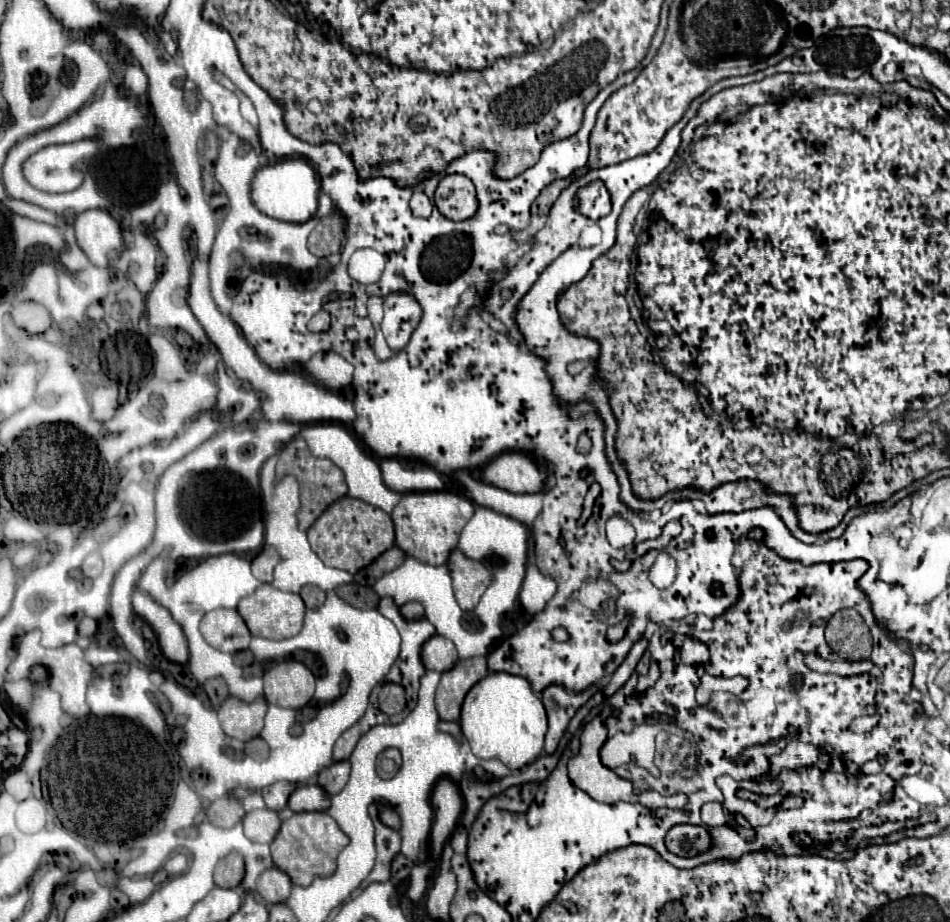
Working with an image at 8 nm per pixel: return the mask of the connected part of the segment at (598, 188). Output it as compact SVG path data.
M592 181L590 185L580 187L576 199L578 199L576 211L588 219L596 221L610 213L610 193L602 181Z

